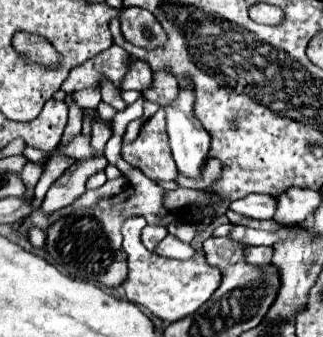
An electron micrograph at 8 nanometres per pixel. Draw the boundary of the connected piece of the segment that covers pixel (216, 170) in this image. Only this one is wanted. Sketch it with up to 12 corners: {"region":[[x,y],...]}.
{"region":[[209,158],[199,179],[179,174],[183,188],[205,189],[221,174],[221,161]]}

